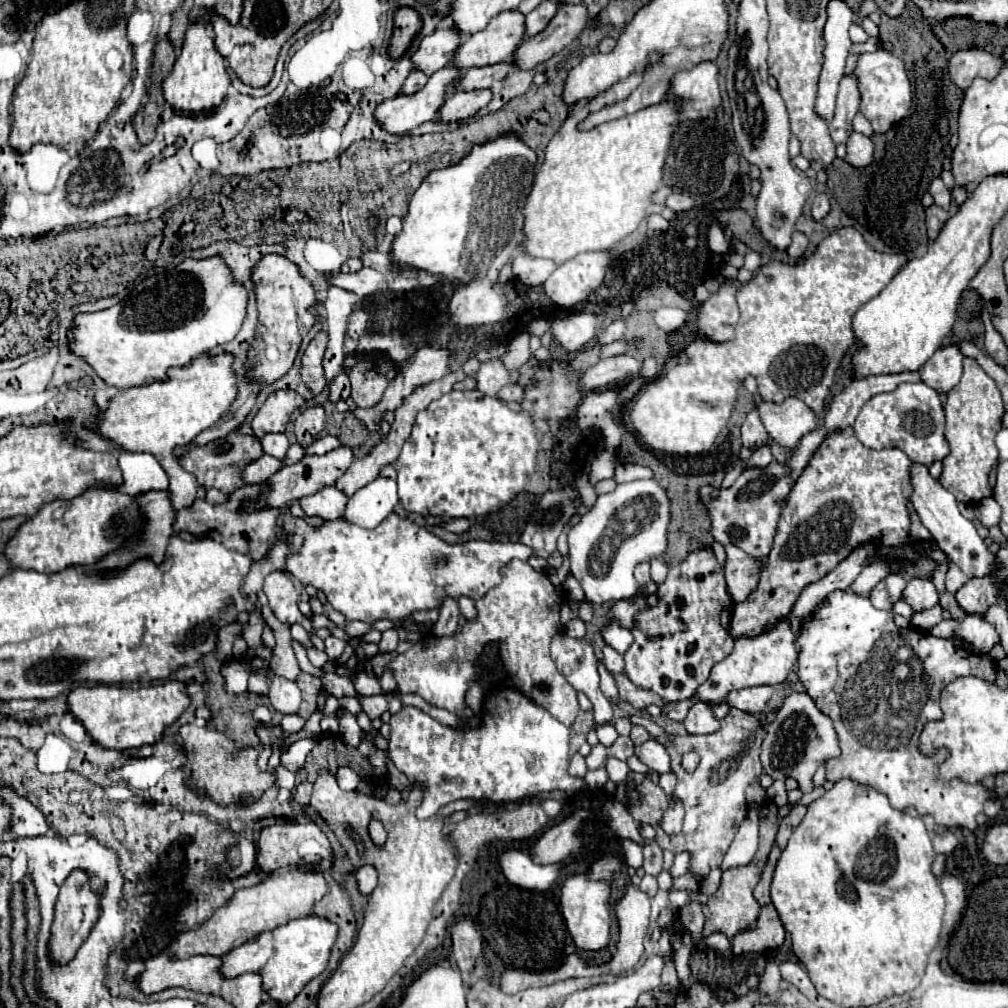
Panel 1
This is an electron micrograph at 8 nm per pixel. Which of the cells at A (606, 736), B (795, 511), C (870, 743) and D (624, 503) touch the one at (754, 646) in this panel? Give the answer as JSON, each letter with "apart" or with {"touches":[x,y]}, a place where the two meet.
{"A":"apart","B":{"touches":[761,631]},"C":{"touches":[796,649]},"D":"apart"}

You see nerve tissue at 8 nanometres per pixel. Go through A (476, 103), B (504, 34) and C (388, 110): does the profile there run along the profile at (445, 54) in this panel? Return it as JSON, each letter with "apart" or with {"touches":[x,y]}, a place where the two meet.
{"A":"apart","B":{"touches":[454,52]},"C":{"touches":[439,69]}}

